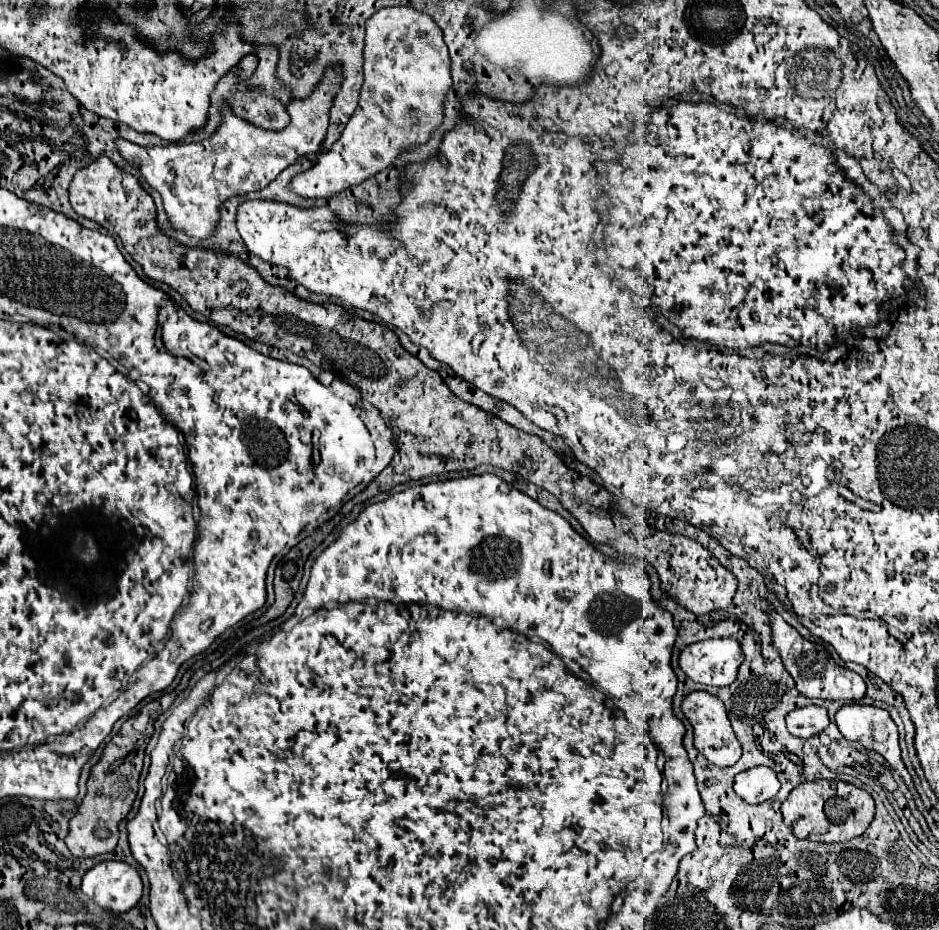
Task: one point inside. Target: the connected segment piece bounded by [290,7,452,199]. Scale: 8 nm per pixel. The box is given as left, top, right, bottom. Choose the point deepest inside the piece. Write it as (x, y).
(407, 76)

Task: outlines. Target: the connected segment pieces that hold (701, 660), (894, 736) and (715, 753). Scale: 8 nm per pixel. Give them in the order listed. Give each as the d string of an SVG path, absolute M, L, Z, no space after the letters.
M706 639L692 643L680 653L680 669L694 681L724 687L736 679L744 655L734 639Z
M852 703L852 705L844 705L838 713L836 713L836 723L838 723L838 729L840 733L848 739L848 741L856 741L876 753L880 753L894 771L900 773L900 777L904 779L906 787L912 791L912 797L916 797L916 789L912 785L912 779L900 759L900 747L898 747L898 727L896 723L892 721L890 713L884 711L884 709L878 709L878 707L872 707L872 705L858 705L858 703Z
M692 691L690 695L686 695L682 699L682 713L686 715L686 719L690 721L692 729L694 729L694 747L716 767L728 767L734 765L740 759L742 747L730 727L730 721L726 717L726 707L724 703L716 697L710 695L706 691Z

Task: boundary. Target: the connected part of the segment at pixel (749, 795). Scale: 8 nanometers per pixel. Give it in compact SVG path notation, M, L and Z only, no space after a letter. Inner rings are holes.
M752 767L734 777L734 791L752 805L772 799L780 789L780 781L770 767Z

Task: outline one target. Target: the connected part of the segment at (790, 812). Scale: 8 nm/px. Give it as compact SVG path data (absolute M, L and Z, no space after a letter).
M806 781L798 785L788 799L782 803L784 823L792 829L798 839L840 843L862 835L874 819L874 799L864 791L844 781Z

